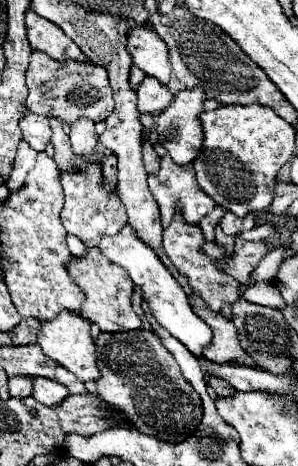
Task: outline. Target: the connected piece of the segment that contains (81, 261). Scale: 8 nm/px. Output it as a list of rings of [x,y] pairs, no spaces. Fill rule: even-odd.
[[[92,247],[84,253],[84,257],[72,257],[66,263],[68,275],[74,279],[74,283],[84,291],[86,299],[80,307],[80,315],[92,323],[96,323],[100,327],[100,331],[132,331],[132,329],[140,329],[142,321],[140,317],[134,313],[132,309],[132,279],[128,277],[128,273],[124,273],[124,269],[120,269],[118,265],[112,265],[112,261],[108,261],[98,247]]]

